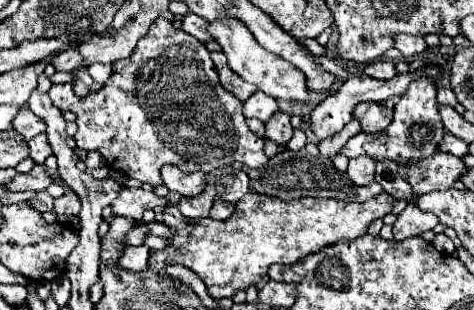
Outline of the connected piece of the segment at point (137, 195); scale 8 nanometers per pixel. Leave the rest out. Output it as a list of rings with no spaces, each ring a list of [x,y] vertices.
[[[123,188],[119,198],[111,204],[113,214],[127,216],[139,222],[143,220],[143,212],[155,206],[167,206],[167,200],[155,196],[153,192],[145,192],[143,188]]]

